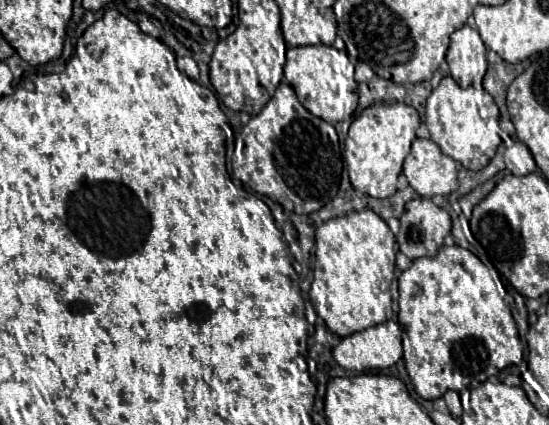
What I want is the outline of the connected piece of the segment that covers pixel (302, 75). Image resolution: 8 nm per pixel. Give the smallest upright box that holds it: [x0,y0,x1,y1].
[284,45,358,123]

